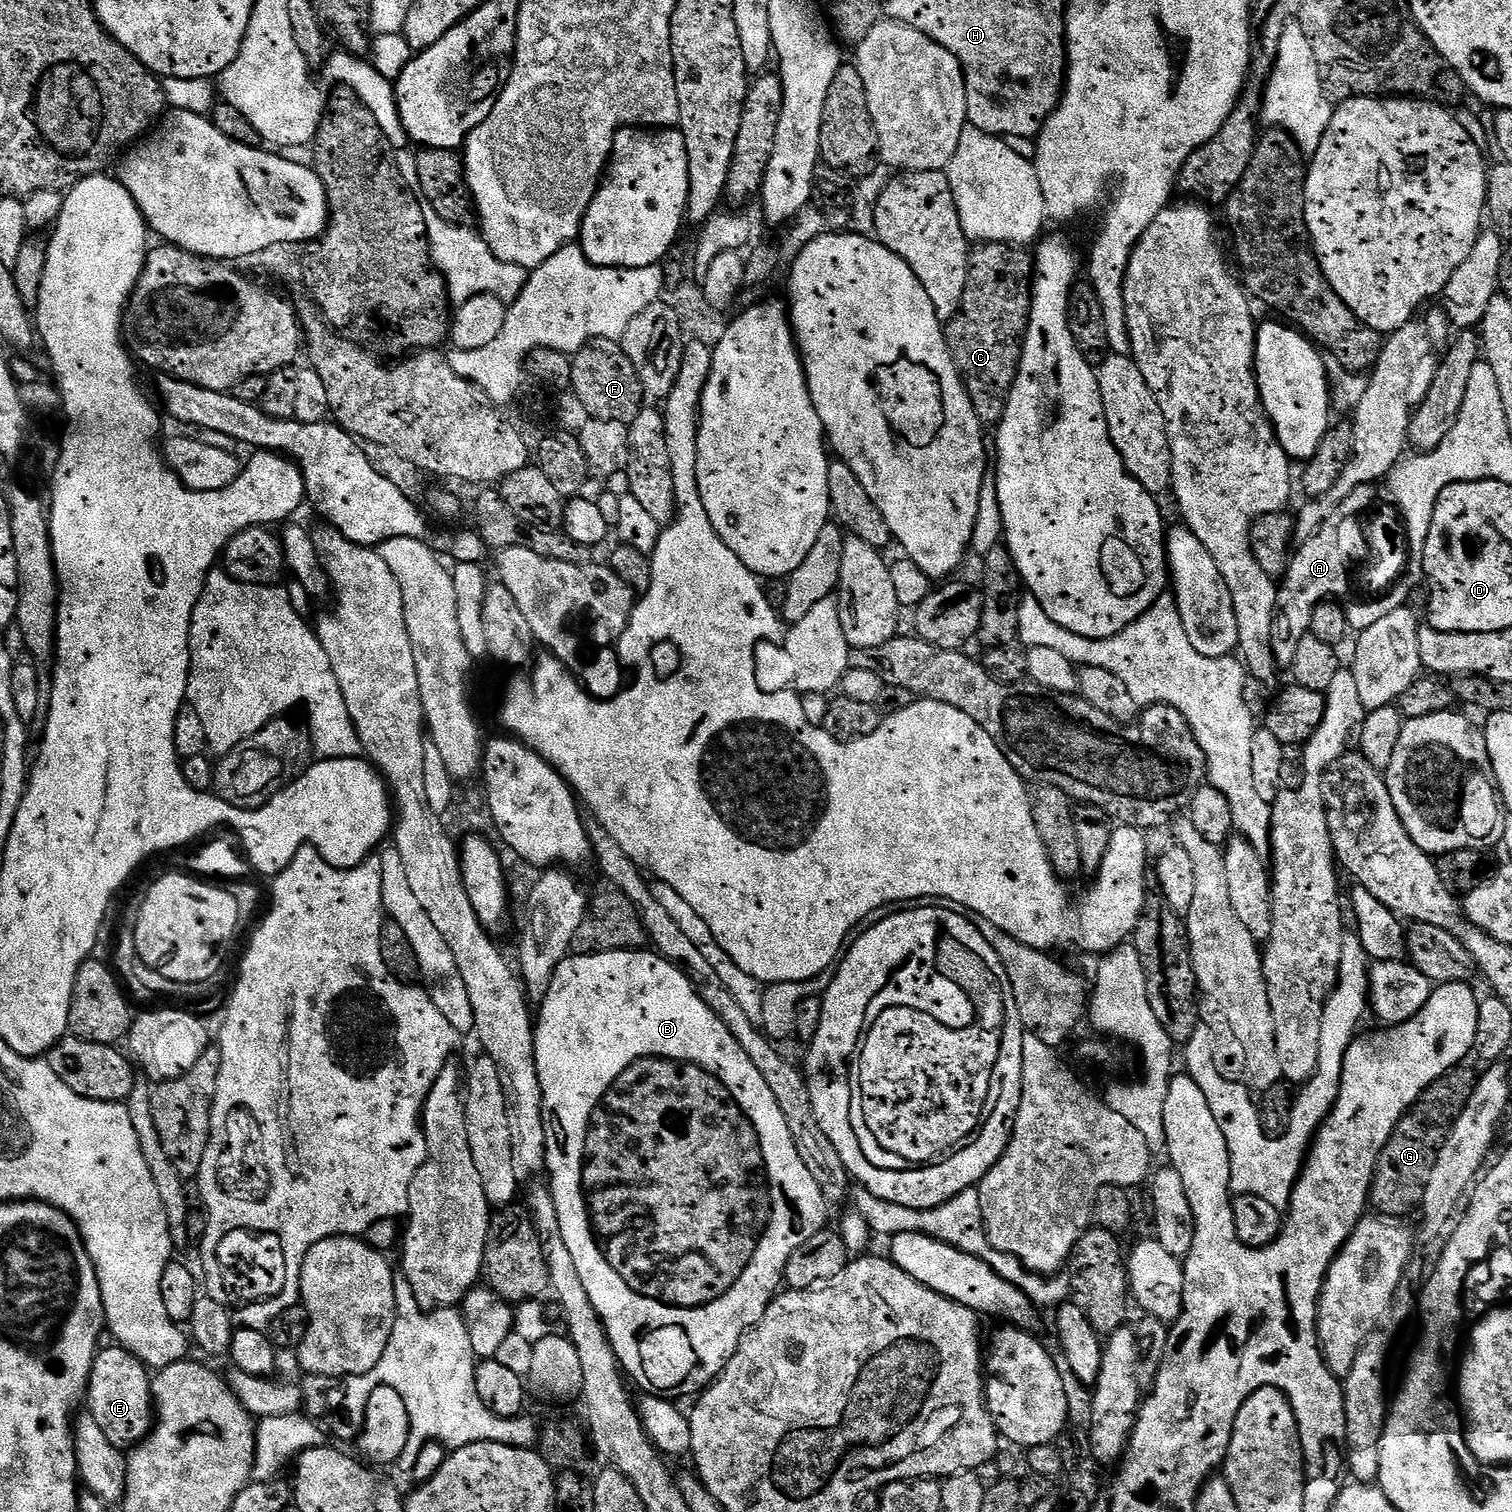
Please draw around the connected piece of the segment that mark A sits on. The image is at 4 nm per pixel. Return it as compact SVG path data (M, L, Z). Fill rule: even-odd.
M1368 484L1360 486L1322 522L1319 530L1309 540L1301 543L1291 553L1287 568L1279 577L1276 589L1276 613L1272 619L1272 657L1281 669L1291 669L1298 642L1309 635L1308 627L1314 610L1322 603L1340 598L1348 588L1344 571L1355 558L1355 548L1365 547L1365 533L1356 525L1355 516L1369 511L1377 503L1376 488Z

